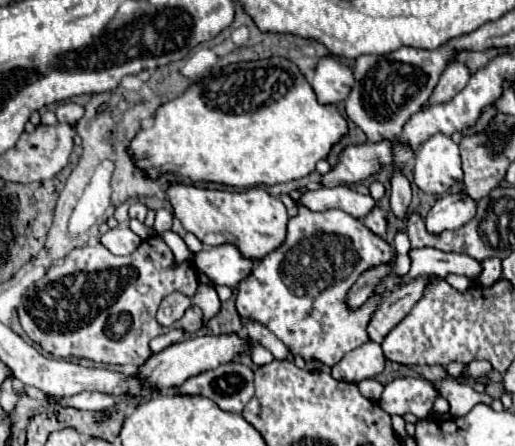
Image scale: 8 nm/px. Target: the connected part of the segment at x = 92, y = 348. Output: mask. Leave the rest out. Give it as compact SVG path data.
M147 238L139 250L129 256L111 254L101 242L91 242L71 250L61 262L55 262L25 294L17 308L21 328L45 352L65 358L89 358L101 364L141 366L149 358L149 340L167 334L173 328L195 334L203 328L201 308L191 306L183 322L165 328L155 320L161 300L171 292L193 296L199 284L197 272L177 272L173 252L161 238Z

